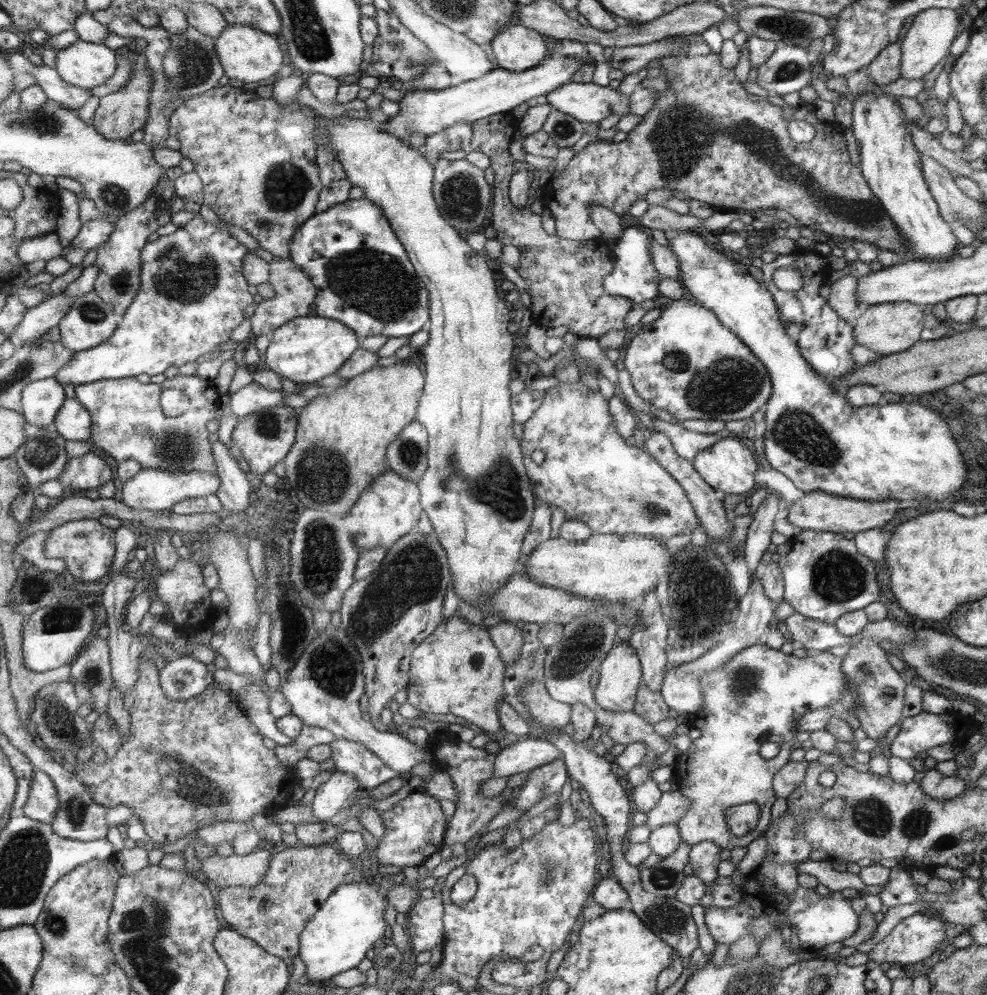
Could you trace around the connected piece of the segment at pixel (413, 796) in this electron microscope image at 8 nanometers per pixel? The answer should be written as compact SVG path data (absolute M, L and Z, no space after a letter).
M415 788L389 810L380 811L380 818L386 828L375 851L381 865L399 866L402 869L405 866L422 865L430 854L438 852L442 846L444 828L447 828L446 820L438 800L432 795L428 796L426 792L420 794Z

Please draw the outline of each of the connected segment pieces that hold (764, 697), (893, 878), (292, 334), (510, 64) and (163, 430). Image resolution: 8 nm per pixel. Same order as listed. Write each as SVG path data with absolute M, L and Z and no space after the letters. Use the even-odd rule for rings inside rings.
M756 643L746 648L735 658L726 662L722 668L700 676L703 687L704 706L698 712L686 716L686 726L699 728L702 736L692 741L685 752L676 757L673 780L679 784L679 790L692 800L687 816L679 822L679 834L682 842L696 845L712 842L718 847L733 849L748 847L754 840L763 835L771 824L772 805L776 802L773 789L773 778L776 772L790 762L792 746L796 744L798 734L798 718L806 712L812 712L839 703L846 691L846 675L843 673L843 658L830 654L828 651L809 653L806 658L788 656L781 650L773 650L765 644ZM766 742L780 744L778 755L766 759L759 753L760 746ZM756 803L760 807L760 818L752 833L734 836L726 822L726 811L731 806Z
M900 863L891 869L889 882L880 892L879 898L887 907L912 904L919 900L919 893L914 888L911 878L912 868Z
M317 316L293 318L270 334L270 343L263 353L265 367L296 384L314 383L337 374L358 349L356 331L336 319Z
M513 23L490 43L494 59L504 70L519 73L539 65L548 56L548 42L538 31Z
M177 375L162 384L141 384L136 378L126 378L76 385L75 391L76 400L91 415L92 445L102 449L116 463L134 459L144 469L217 473L218 466L214 466L208 440L208 429L216 421L216 410L220 406L212 382L195 375ZM172 388L184 392L191 403L189 411L176 418L165 416L160 406L162 392Z

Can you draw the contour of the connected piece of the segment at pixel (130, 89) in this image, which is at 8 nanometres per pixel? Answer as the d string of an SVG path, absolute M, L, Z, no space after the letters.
M132 63L132 73L122 89L100 98L99 107L94 114L93 125L107 139L128 139L136 130L142 129L150 116L152 82L151 64L144 63L142 68Z

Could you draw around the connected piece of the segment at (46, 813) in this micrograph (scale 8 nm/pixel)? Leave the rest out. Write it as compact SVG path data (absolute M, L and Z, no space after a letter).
M34 771L30 791L31 796L23 806L22 814L36 821L52 824L52 819L60 807L60 800L50 776L42 771Z

